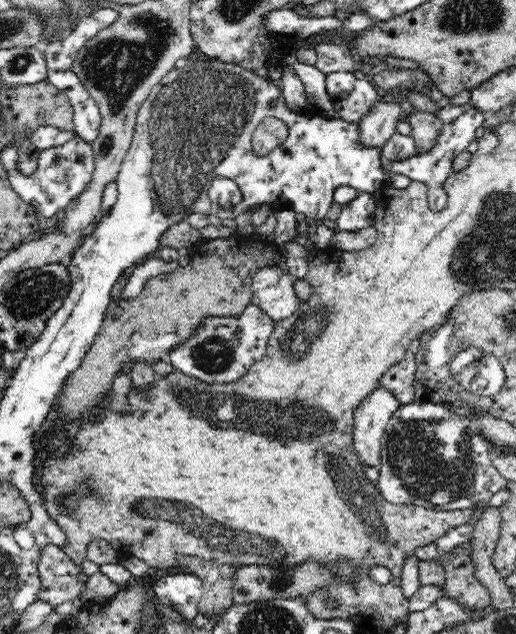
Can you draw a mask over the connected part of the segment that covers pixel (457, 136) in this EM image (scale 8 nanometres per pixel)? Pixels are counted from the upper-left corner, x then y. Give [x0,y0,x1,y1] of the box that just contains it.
[391,104,485,211]

